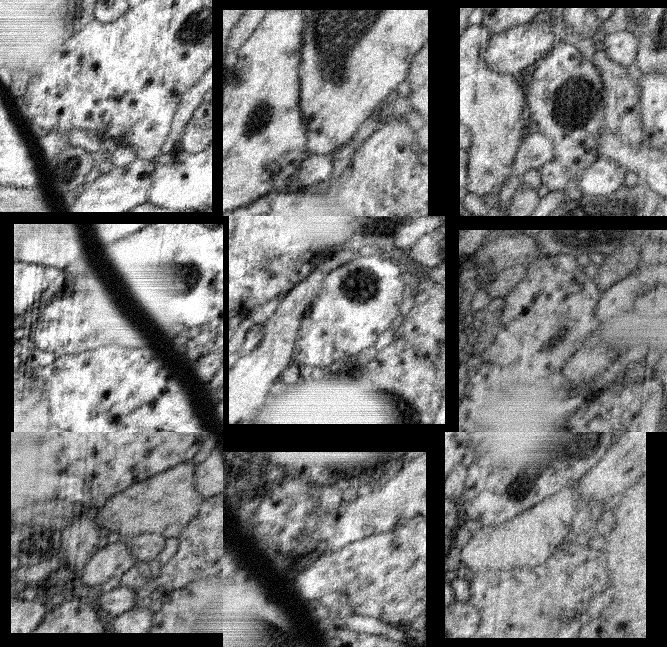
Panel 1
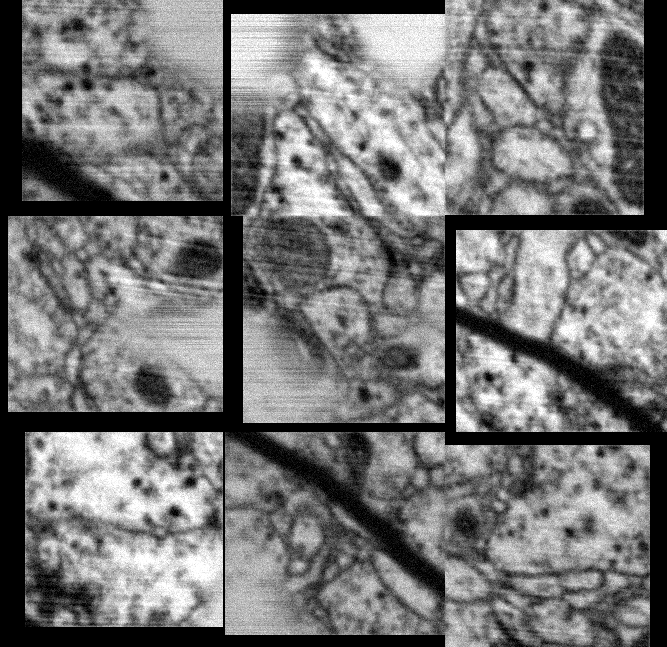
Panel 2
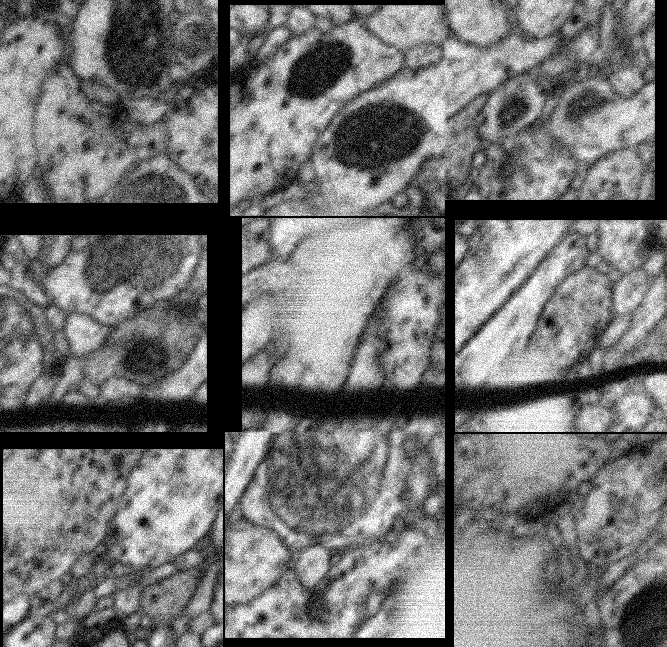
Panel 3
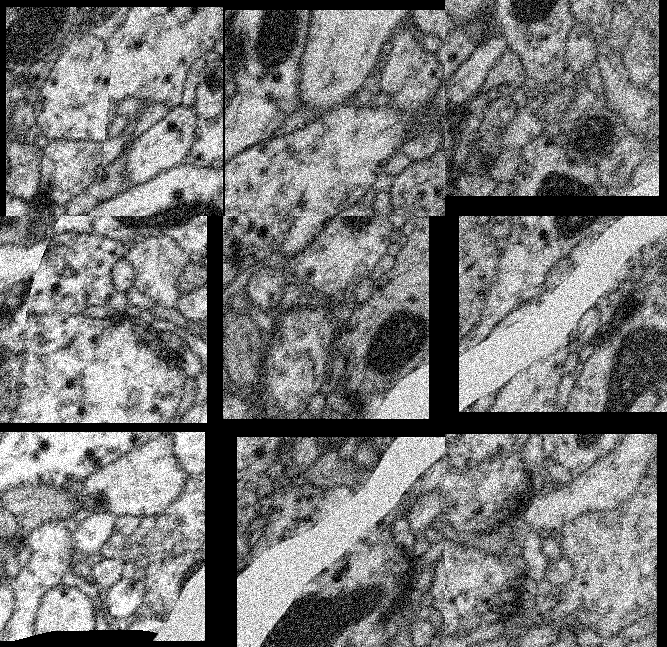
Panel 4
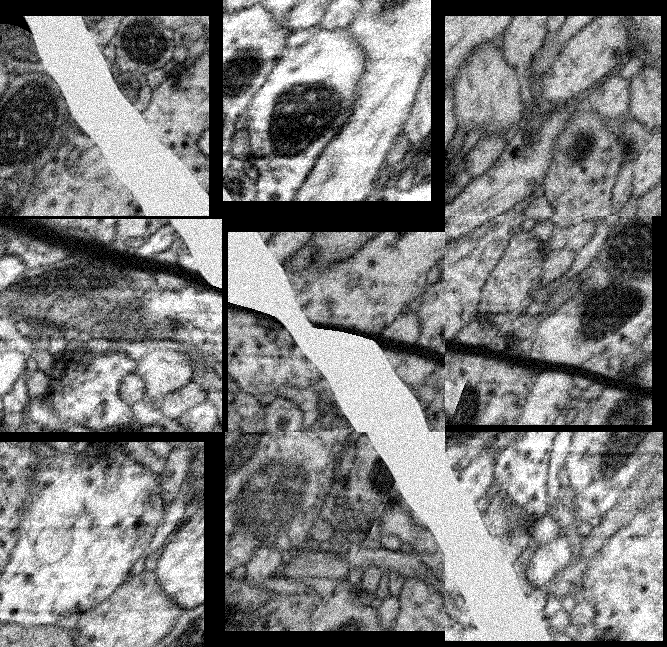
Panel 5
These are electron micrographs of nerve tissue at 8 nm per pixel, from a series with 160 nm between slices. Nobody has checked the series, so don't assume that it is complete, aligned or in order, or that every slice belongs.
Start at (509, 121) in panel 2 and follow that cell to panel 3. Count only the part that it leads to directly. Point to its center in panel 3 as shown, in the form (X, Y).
(544, 10)

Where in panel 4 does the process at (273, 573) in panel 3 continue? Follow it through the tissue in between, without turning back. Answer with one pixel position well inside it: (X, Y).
(145, 483)

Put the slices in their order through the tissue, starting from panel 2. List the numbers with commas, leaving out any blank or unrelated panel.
2, 1, 4, 5, 3

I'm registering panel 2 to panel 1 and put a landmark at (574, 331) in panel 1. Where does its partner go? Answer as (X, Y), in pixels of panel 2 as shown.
(477, 396)

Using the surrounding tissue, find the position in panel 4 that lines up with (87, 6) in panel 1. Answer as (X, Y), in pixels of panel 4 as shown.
(81, 20)

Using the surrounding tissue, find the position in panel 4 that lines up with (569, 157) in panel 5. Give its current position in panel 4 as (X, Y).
(525, 3)

